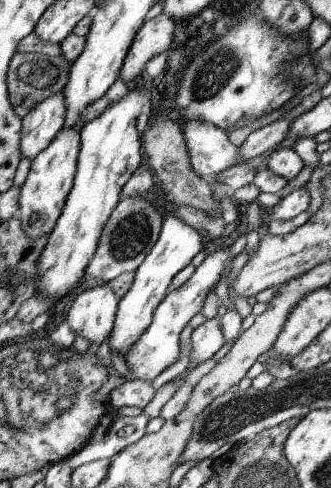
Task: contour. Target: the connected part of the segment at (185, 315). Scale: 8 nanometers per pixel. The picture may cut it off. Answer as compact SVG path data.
M229 244L205 257L185 284L174 291L168 291L159 305L153 309L148 327L132 343L124 357L125 364L129 368L129 380L152 382L162 371L178 360L179 334L193 315L201 310L205 296L218 281L221 271L230 267L233 258L229 259L228 250Z

